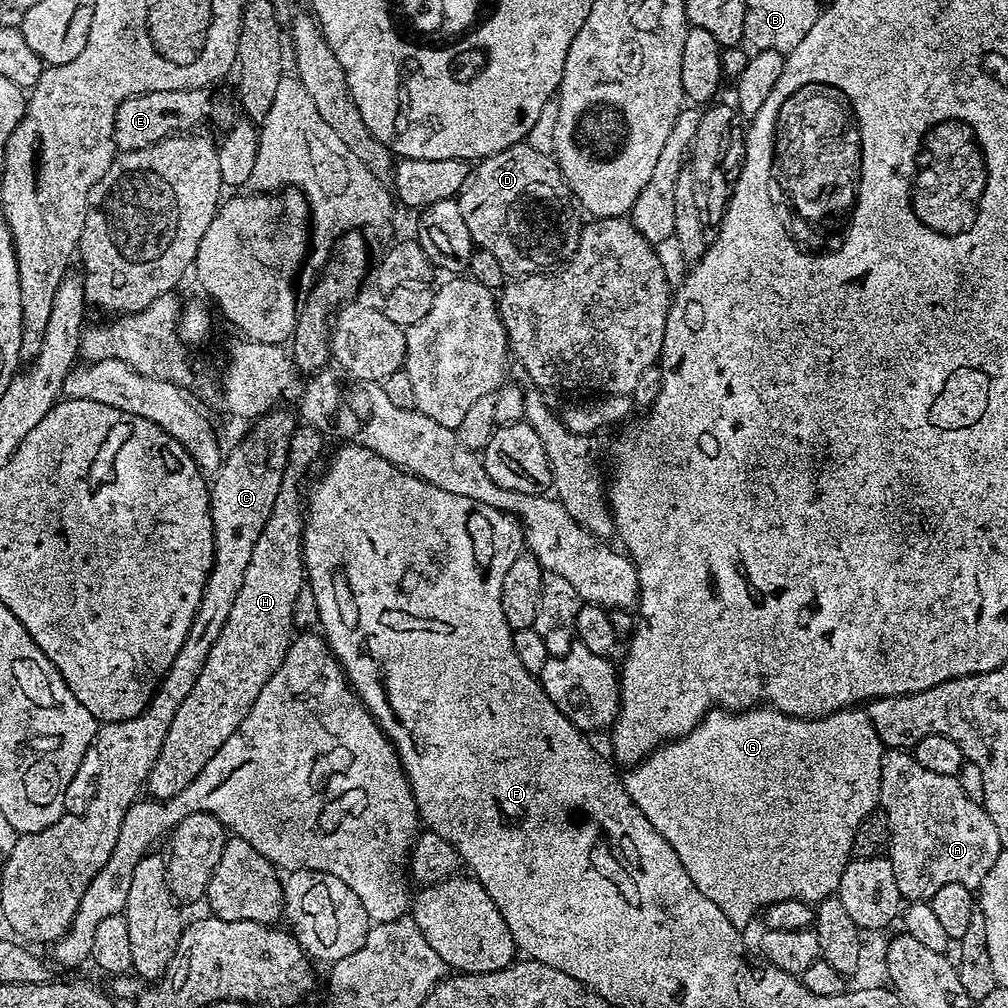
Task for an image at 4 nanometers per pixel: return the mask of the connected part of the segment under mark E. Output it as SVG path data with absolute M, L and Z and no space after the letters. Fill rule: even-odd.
M211 87L194 90L158 90L126 98L118 106L114 114L114 130L112 137L120 152L142 150L146 146L154 146L168 136L196 130L203 120L213 120L216 124L229 123L232 108L220 96L212 93Z

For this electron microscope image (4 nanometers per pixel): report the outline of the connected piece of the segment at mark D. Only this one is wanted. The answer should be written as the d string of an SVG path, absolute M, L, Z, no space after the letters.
M526 142L510 146L493 156L485 156L469 171L455 201L458 210L462 210L462 219L466 221L466 230L470 230L473 245L490 250L508 278L557 271L568 263L580 241L582 219L576 197L568 189L555 159L546 153L538 153Z

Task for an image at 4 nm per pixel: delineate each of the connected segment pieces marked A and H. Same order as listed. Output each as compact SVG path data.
M885 751L880 771L879 807L886 814L890 826L890 859L894 866L894 878L898 878L901 901L930 902L934 894L938 894L938 890L951 884L979 889L986 874L990 874L990 866L998 862L1002 851L998 830L994 830L994 822L990 822L990 814L983 804L975 804L970 802L970 798L966 798L957 777L933 774L930 770L918 766L911 751Z
M311 426L297 427L290 440L290 454L286 462L286 474L282 474L282 486L278 490L278 498L274 502L274 510L270 510L270 518L266 526L262 526L262 534L258 534L258 543L250 553L250 563L246 565L246 574L242 578L242 590L238 590L238 598L234 598L234 606L230 610L230 618L226 618L226 626L222 626L222 634L210 646L210 654L206 654L206 666L202 666L202 674L198 674L198 682L194 682L190 694L182 698L182 706L178 706L178 714L174 714L174 722L170 722L170 730L166 730L166 742L162 742L162 750L158 754L158 762L154 762L152 772L148 776L147 791L155 799L168 801L198 778L198 774L210 762L210 758L224 745L226 738L242 726L246 714L250 714L250 706L258 702L258 694L262 694L262 686L270 682L270 678L282 666L292 645L292 619L296 616L296 599L300 591L306 588L304 571L304 522L306 519L306 492L304 479L308 471L320 460L324 452L325 437Z

